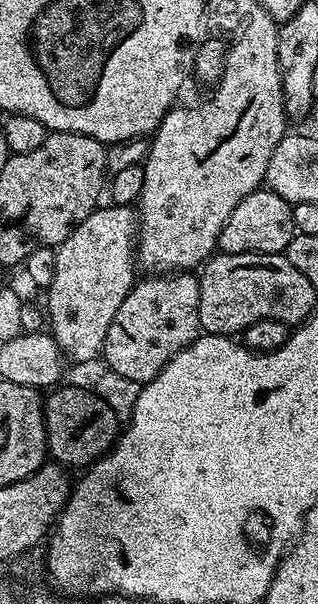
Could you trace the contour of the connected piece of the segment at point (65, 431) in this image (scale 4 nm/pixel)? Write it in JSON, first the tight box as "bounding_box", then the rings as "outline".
{"bounding_box":[44,385,120,468],"outline":[[[66,385],[51,389],[44,398],[46,449],[49,457],[63,467],[86,468],[97,462],[118,441],[120,416],[107,402],[100,400],[93,389]]]}

